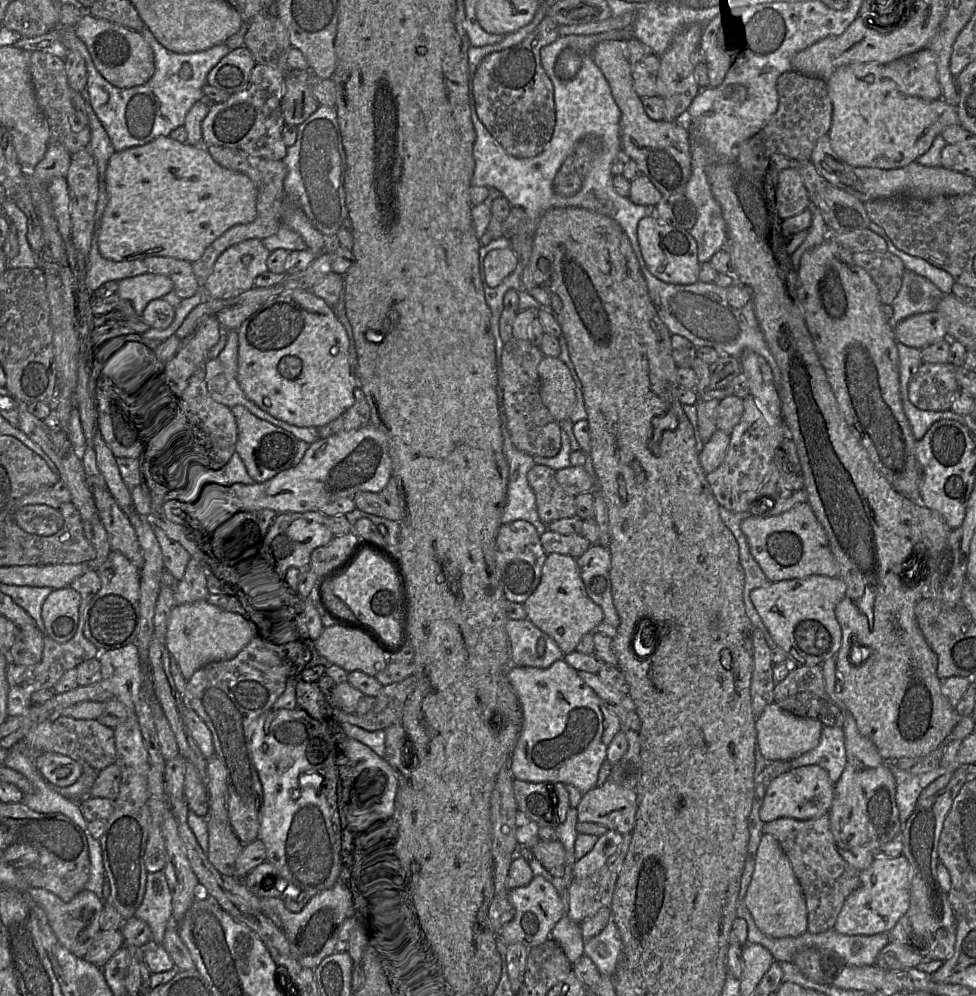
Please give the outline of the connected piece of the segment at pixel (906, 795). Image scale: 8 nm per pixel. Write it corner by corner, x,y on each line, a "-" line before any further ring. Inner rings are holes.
889,763
889,768
895,778
896,804
903,827
915,810
916,802
922,791
938,777
944,775
945,770
938,767
930,772
915,775
900,769
895,763

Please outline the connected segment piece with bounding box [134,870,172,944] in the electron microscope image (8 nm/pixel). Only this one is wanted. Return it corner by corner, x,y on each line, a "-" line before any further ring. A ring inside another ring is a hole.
164,870
147,873
143,901
134,916
148,924
155,944
162,944
168,921
172,915
171,901
-
156,881
161,885
160,893
154,891
153,884

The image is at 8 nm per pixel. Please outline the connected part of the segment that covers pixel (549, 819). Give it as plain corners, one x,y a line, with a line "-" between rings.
512,781
517,809
540,826
555,827
569,807
565,784

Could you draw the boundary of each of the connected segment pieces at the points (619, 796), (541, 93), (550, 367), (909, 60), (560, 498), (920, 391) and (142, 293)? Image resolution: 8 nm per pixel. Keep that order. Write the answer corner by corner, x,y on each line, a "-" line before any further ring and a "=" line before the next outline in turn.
611,780
582,795
576,807
578,822
601,824
622,835
633,830
637,811
637,794
=
550,16
520,43
483,58
473,79
477,115
503,149
517,158
540,154
550,141
555,126
553,84
541,64
543,47
559,38
559,24
=
543,356
537,367
541,399
555,420
568,420
575,408
575,383
558,357
=
927,48
885,65
884,74
907,96
924,100
942,99
936,56
=
535,464
527,473
527,480
535,494
537,512
546,524
576,515
575,497
567,494
557,482
556,471
=
922,363
917,372
912,376
908,385
908,398
910,402
920,410
933,412
950,410
952,400
960,390
955,377
956,368
950,363
=
145,273
119,281
117,294
119,310
126,322
142,322
146,306
155,299
161,299
173,290
172,281
163,275

